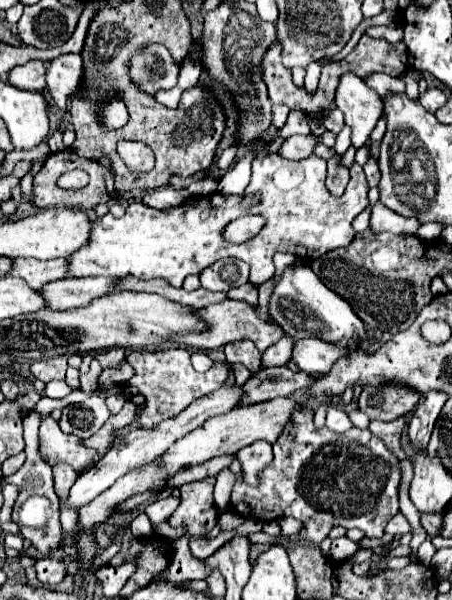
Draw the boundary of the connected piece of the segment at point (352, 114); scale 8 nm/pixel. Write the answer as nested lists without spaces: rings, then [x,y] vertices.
[[[345,73],[345,77],[341,77],[341,87],[337,87],[335,103],[345,115],[345,125],[351,127],[353,147],[363,147],[375,123],[383,115],[381,97],[359,77],[353,77],[353,73]]]

